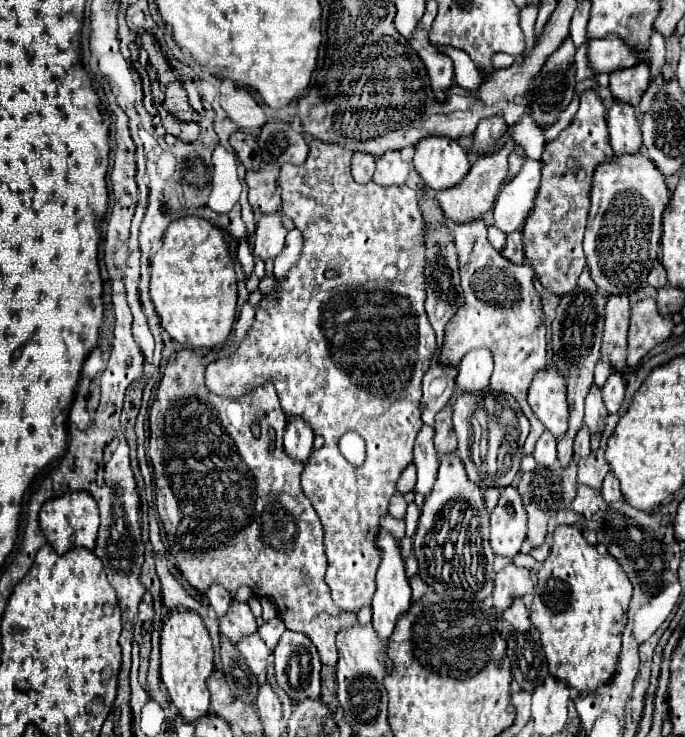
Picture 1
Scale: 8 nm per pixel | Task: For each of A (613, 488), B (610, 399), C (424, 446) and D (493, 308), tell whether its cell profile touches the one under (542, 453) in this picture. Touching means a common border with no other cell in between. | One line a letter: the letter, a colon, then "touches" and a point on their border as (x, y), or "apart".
A: apart
B: apart
C: apart
D: touches (537, 440)

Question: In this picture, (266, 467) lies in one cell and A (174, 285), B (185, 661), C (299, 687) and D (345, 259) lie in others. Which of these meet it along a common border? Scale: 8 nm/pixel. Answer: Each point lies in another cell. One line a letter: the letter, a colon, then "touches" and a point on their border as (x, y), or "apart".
A: touches (206, 350)
B: apart
C: touches (310, 641)
D: touches (323, 544)

